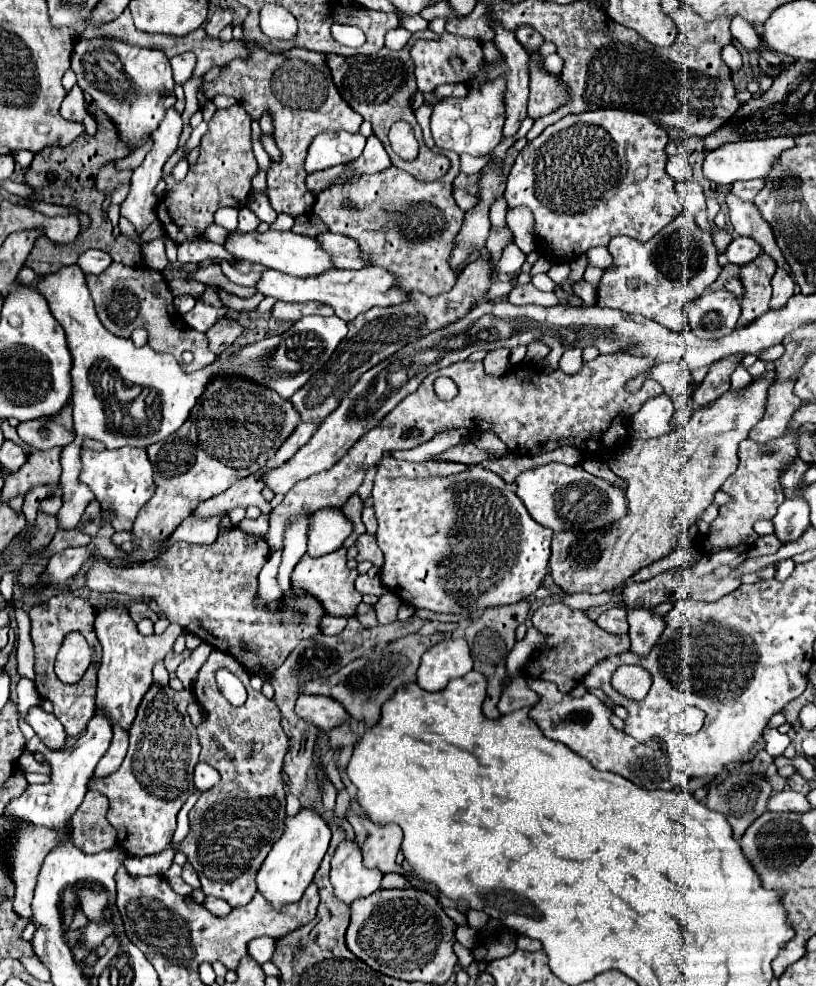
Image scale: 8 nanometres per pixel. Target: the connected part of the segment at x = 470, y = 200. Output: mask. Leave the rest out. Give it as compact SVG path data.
M454 189L454 199L456 199L456 203L458 203L458 207L460 209L464 209L464 211L468 211L468 209L472 209L474 205L476 205L476 195L470 195L468 191L464 191L464 189Z

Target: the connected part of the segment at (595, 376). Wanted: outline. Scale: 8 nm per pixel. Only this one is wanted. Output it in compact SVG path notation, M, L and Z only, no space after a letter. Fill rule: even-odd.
M614 353L598 355L594 361L584 363L582 371L576 375L564 375L562 371L542 375L538 367L530 363L514 367L502 377L490 377L484 373L482 361L468 359L434 371L414 393L404 397L380 425L370 429L332 469L308 477L306 481L298 481L298 485L286 493L284 501L270 511L270 531L264 537L270 547L270 555L282 549L284 531L290 519L306 517L308 513L330 505L342 507L346 499L362 485L366 471L374 467L384 453L412 449L420 445L420 441L428 441L438 429L466 427L472 431L494 431L512 453L520 455L538 455L562 445L574 445L582 451L590 449L588 455L600 455L602 451L598 449L612 449L604 453L614 453L620 449L616 443L626 435L628 425L628 419L618 417L630 417L648 399L664 393L662 385L656 381L646 381L636 393L626 391L626 383L652 365L654 361L648 357ZM440 375L454 379L458 385L458 395L452 401L440 401L432 389L434 379Z

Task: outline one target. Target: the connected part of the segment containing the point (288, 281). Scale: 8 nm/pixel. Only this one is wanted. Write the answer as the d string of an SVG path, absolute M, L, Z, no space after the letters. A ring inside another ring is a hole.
M364 267L358 271L344 271L344 269L328 269L326 273L312 275L312 277L294 277L276 269L266 269L262 271L256 291L274 297L278 301L318 301L324 305L330 305L334 313L344 319L352 321L358 313L364 313L372 307L386 307L386 305L398 305L398 301L406 301L408 293L396 287L396 281L386 269L378 267Z

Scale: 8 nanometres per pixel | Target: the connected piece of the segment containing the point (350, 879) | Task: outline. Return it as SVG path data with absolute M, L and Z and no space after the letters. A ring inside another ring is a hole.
M342 841L332 859L330 883L334 887L334 895L350 905L360 897L368 897L380 889L382 873L378 869L366 869L362 865L360 849L354 841Z

